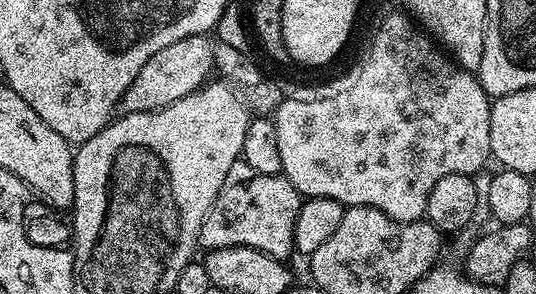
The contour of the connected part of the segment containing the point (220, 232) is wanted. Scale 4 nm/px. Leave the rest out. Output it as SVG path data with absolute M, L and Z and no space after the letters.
M239 159L227 170L227 178L223 178L223 186L219 186L219 194L199 230L198 245L202 249L212 250L215 248L254 248L263 254L273 256L277 260L288 261L289 255L294 255L293 231L295 230L295 218L299 218L299 206L302 195L297 191L293 183L285 177L268 176L259 174L247 166L245 160Z

